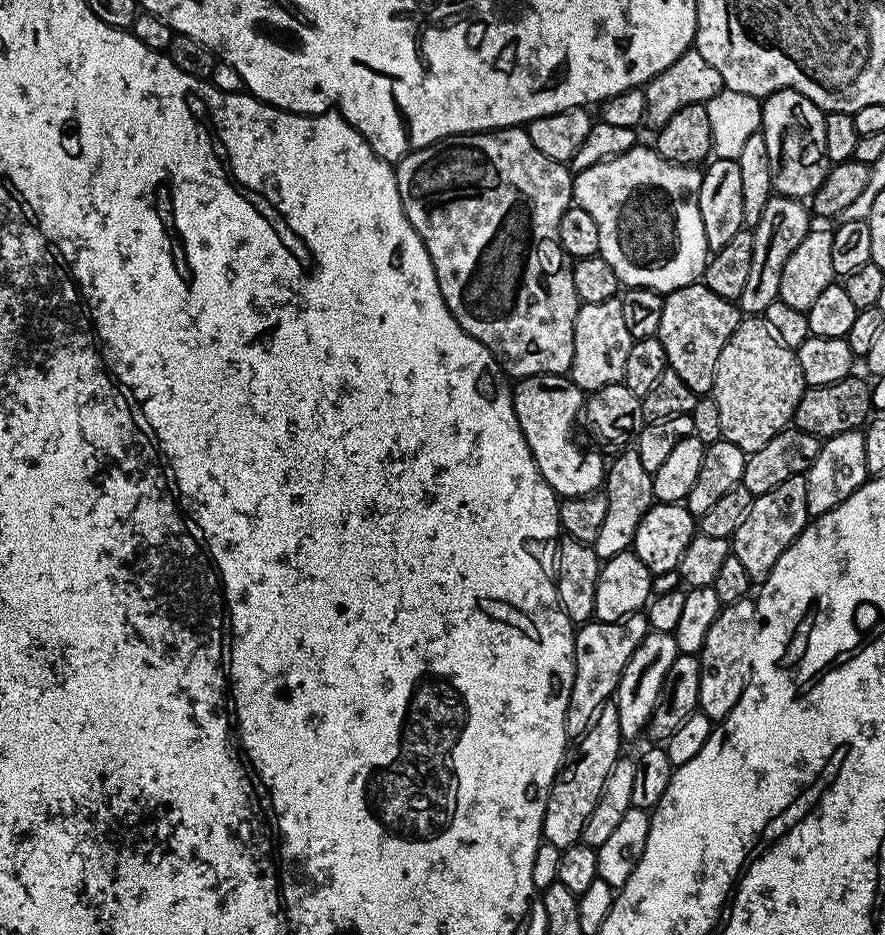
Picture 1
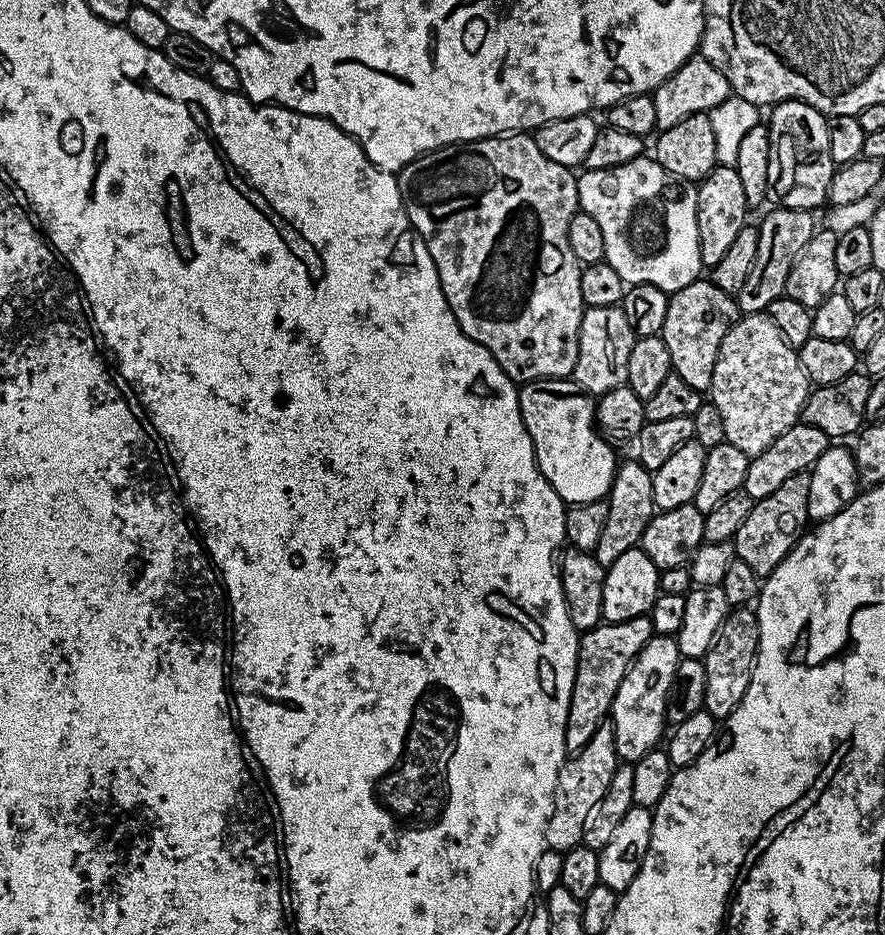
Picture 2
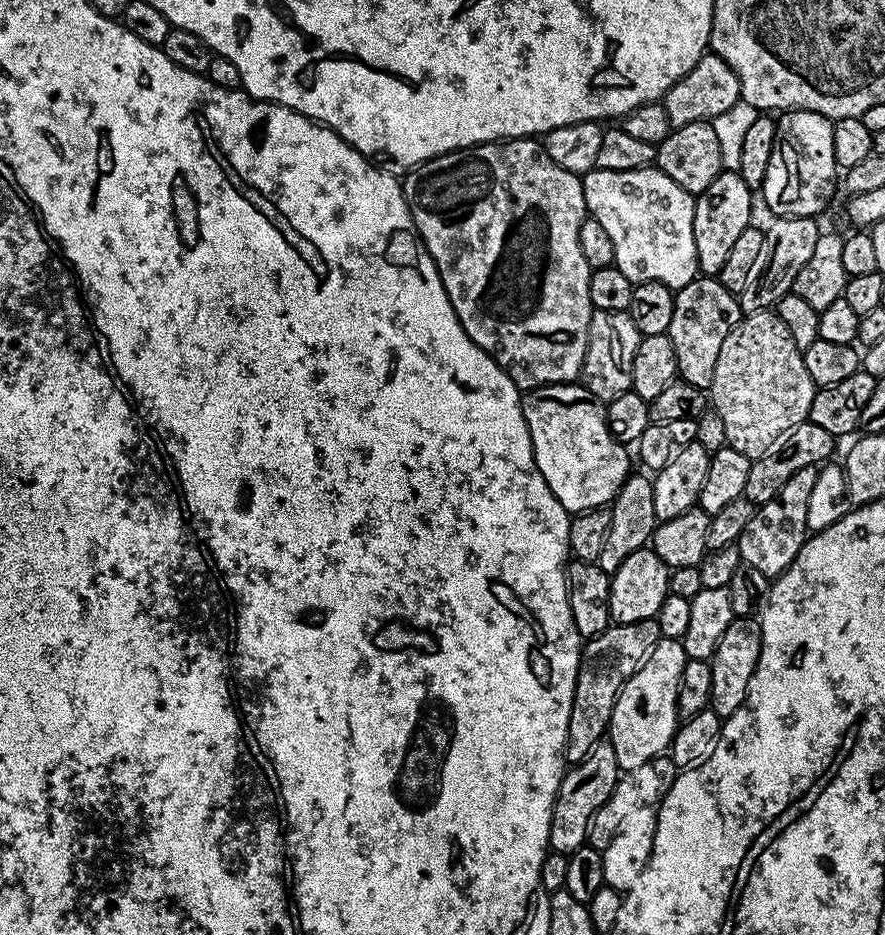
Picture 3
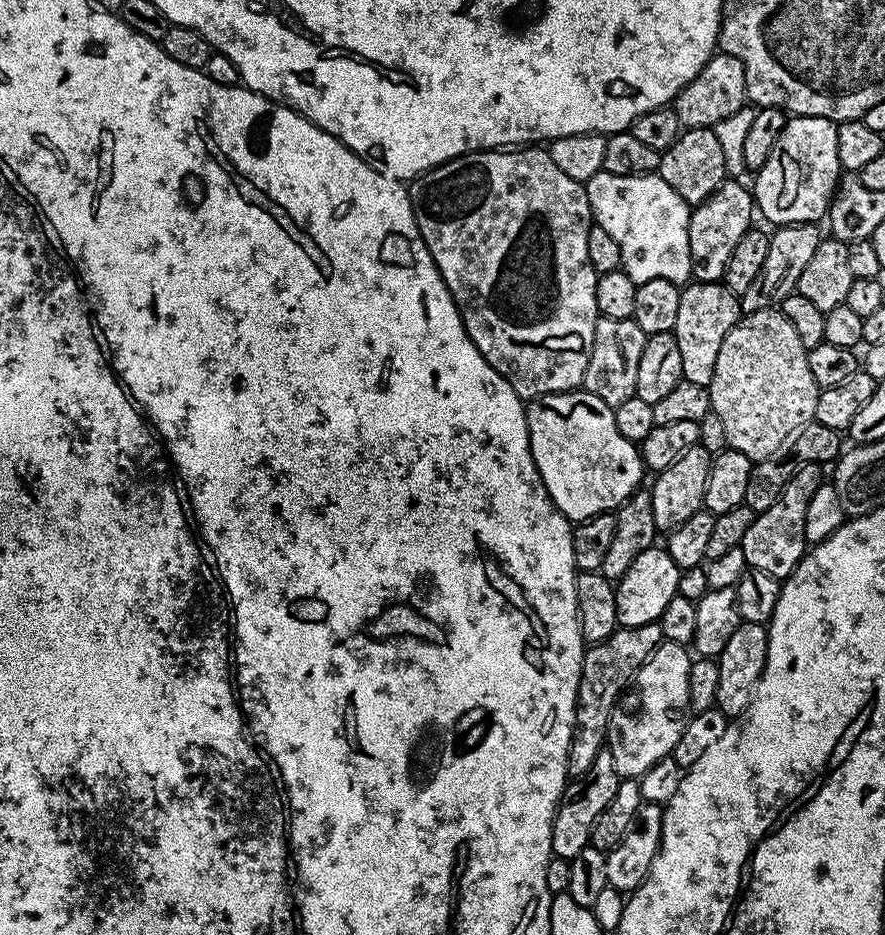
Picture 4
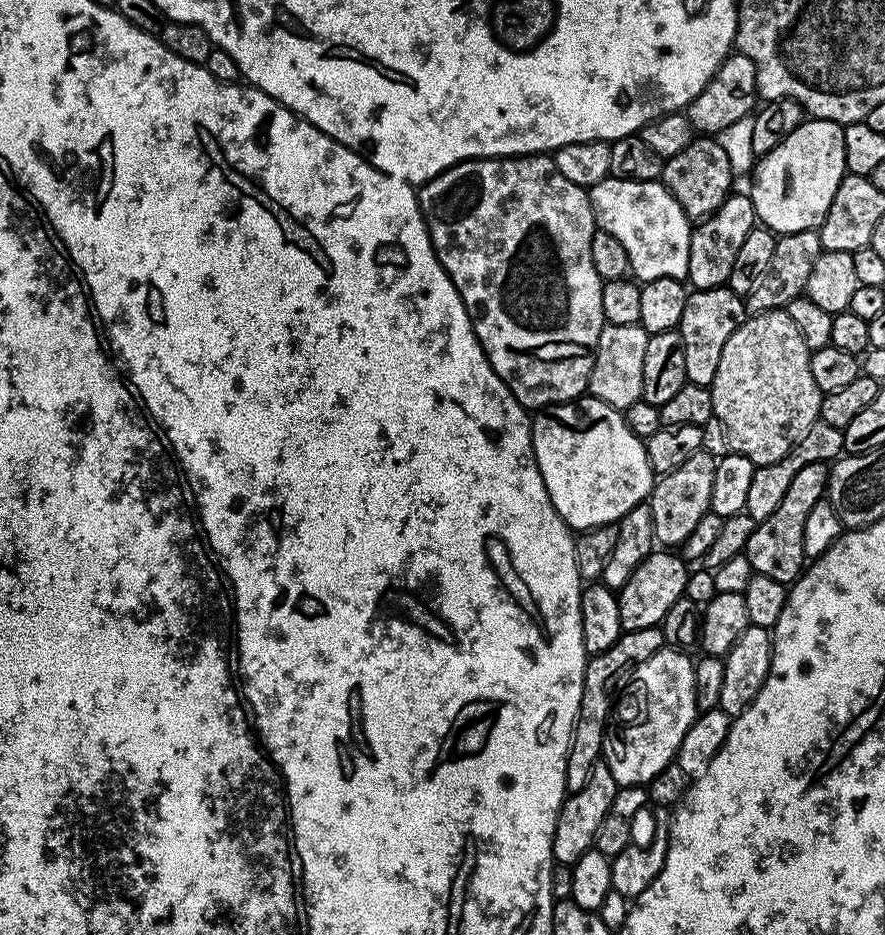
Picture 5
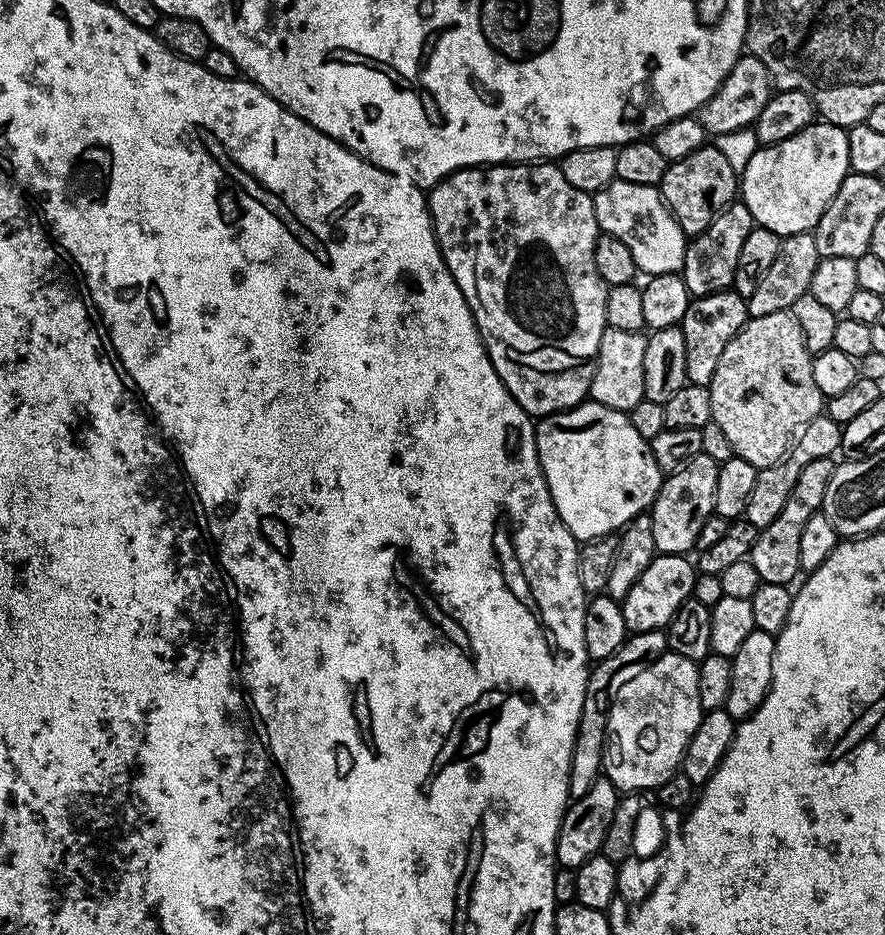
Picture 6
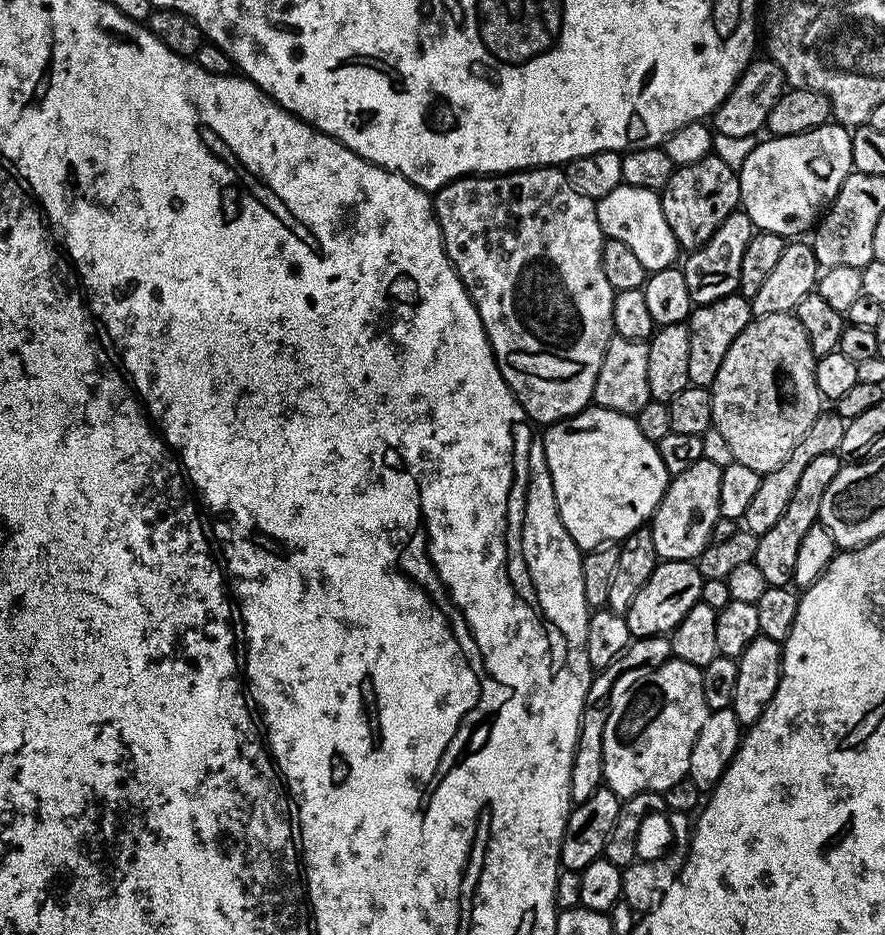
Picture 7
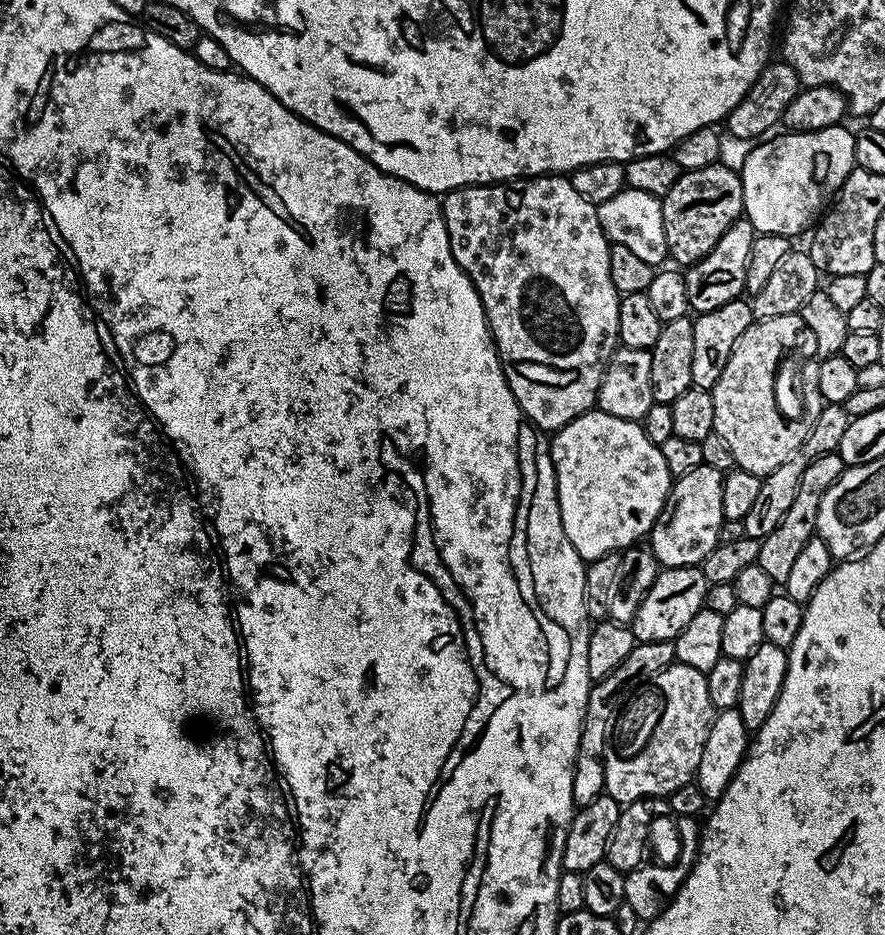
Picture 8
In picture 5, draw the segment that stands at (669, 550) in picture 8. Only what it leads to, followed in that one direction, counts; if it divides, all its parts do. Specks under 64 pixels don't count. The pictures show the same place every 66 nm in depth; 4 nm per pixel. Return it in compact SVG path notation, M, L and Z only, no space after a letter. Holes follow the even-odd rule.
M698 451L678 470L663 473L653 483L650 503L654 514L655 543L660 546L682 546L694 526L710 511L710 489L714 486L714 470L717 457L706 451Z

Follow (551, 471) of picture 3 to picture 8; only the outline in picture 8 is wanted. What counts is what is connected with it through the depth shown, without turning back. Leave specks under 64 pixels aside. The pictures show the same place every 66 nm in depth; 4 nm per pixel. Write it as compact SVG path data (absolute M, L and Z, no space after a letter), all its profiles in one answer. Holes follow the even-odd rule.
M599 410L583 412L566 426L556 429L550 440L550 451L556 471L562 526L566 530L566 538L570 538L570 546L578 550L585 562L620 552L643 541L651 533L674 478L666 470L666 458L662 458L659 444L646 438L643 423L614 418L614 414Z

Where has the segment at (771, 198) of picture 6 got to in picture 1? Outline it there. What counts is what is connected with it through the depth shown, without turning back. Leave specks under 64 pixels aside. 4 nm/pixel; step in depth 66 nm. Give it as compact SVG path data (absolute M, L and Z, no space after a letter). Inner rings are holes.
M793 88L772 92L762 100L762 131L770 150L772 186L779 195L810 198L822 186L830 161L826 154L825 113Z

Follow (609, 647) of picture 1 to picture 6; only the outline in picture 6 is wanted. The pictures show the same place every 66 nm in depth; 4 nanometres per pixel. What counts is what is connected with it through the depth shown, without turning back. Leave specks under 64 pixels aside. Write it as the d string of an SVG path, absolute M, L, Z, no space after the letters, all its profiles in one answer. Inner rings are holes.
M663 631L633 632L622 642L622 646L618 646L618 650L614 650L614 654L610 654L610 658L597 660L591 665L570 762L568 795L572 800L582 798L582 794L586 794L586 790L590 790L592 783L602 775L608 743L608 712L612 709L616 695L624 689L626 682L630 682L630 678L642 674L646 666L653 664L666 651L668 651L668 637Z

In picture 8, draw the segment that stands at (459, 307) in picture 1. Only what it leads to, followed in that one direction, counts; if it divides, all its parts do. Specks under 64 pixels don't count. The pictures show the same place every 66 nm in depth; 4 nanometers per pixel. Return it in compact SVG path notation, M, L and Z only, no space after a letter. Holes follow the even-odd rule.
M564 174L551 176L529 176L518 180L505 180L498 184L470 184L466 188L453 188L443 193L442 207L444 221L450 238L450 250L454 254L454 262L470 278L480 295L484 307L484 316L488 319L488 331L492 333L492 342L496 346L496 353L500 356L500 365L504 368L504 377L524 412L525 417L537 429L545 428L548 434L566 426L583 412L593 411L596 403L596 391L604 377L604 367L620 344L618 334L618 310L620 309L620 293L610 278L610 241L598 222L596 205L591 204L578 190L574 190L571 179Z

